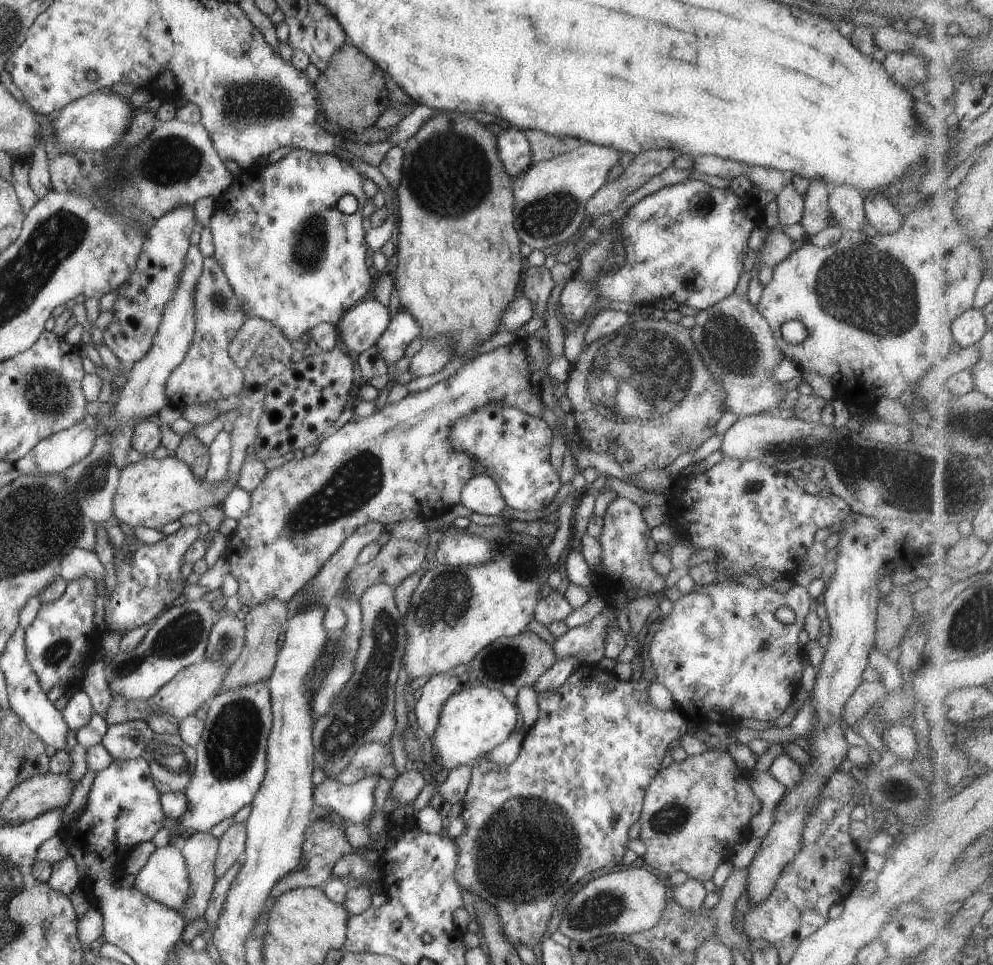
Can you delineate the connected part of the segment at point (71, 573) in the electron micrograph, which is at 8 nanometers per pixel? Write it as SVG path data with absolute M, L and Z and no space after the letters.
M75 547L59 562L58 575L66 583L75 578L91 578L103 582L105 571L94 552Z

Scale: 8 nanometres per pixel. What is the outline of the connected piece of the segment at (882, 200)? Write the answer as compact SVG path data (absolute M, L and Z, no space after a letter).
M867 195L863 198L862 208L866 222L879 234L891 234L901 226L903 216L885 196Z

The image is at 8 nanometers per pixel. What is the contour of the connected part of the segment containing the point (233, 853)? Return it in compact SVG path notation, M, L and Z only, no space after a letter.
M231 824L218 838L217 858L215 858L215 881L242 855L245 848L245 824Z

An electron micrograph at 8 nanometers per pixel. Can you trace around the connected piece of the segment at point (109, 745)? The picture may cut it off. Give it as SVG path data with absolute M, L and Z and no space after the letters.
M129 720L108 725L101 744L114 760L141 757L154 732L143 720Z

